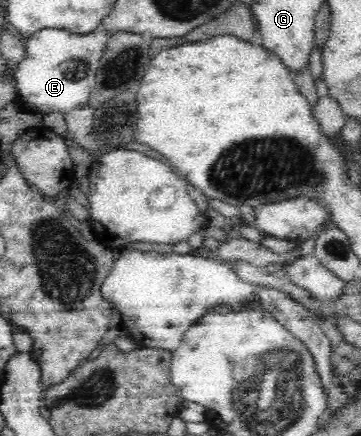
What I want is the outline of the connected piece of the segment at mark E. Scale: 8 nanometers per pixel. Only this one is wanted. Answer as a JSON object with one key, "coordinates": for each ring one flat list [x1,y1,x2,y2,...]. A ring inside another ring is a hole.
{"coordinates":[[102,27,80,35,60,28,46,28,37,31,26,43,25,57,18,64,16,83,24,108,30,112,50,114,52,111,68,113,84,107,88,95,95,86,95,77,100,60,106,53,111,33]]}

